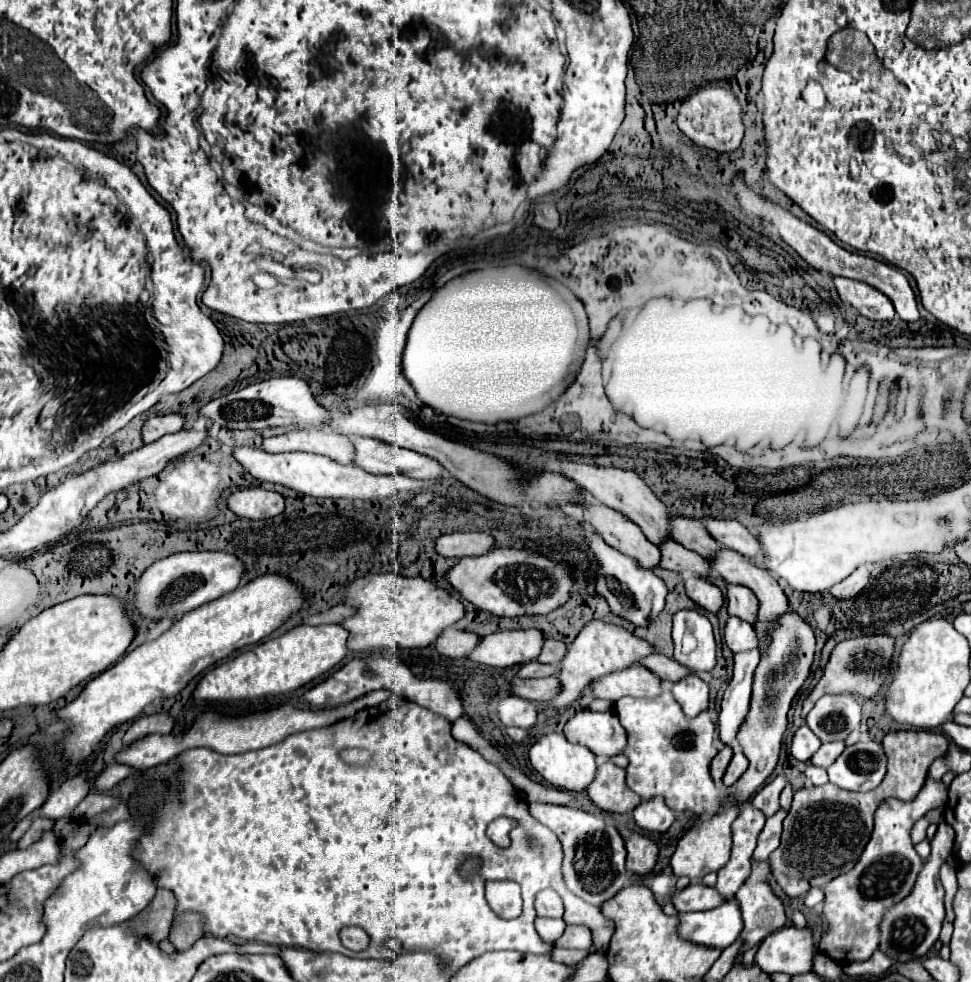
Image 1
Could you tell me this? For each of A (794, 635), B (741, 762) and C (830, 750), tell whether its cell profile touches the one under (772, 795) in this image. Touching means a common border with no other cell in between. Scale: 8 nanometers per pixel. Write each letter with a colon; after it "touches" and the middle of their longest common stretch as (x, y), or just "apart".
A: touches (756, 791)
B: apart
C: apart

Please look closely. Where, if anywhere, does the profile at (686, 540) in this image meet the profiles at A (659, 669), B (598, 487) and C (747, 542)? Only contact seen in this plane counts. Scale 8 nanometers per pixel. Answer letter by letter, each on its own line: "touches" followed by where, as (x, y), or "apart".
A: apart
B: touches (667, 527)
C: touches (708, 532)

